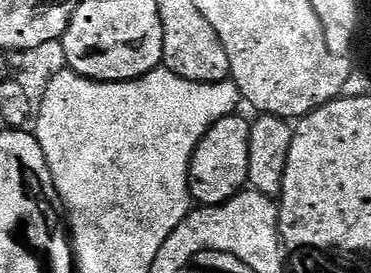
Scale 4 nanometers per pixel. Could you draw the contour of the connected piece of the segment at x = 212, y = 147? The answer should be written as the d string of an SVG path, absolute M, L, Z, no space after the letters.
M233 114L214 122L210 130L198 142L192 155L188 171L188 188L193 201L200 206L224 204L233 200L238 193L245 191L250 170L250 130L249 117Z

